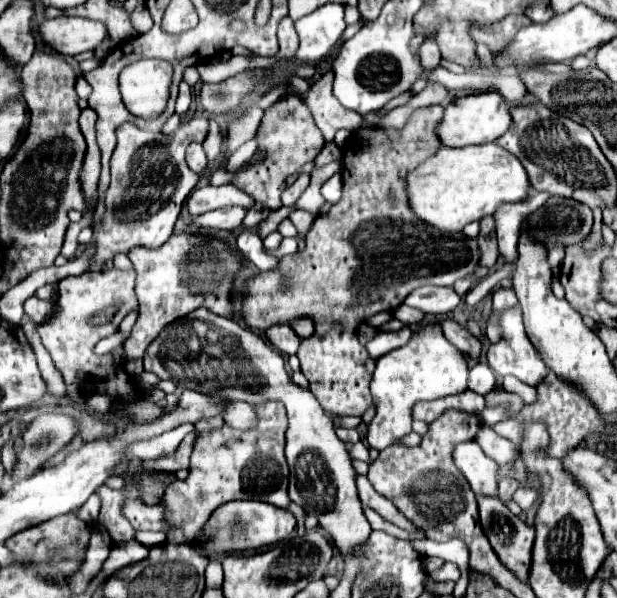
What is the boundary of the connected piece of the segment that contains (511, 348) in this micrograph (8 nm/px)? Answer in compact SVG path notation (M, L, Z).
M512 307L512 309L504 309L496 323L500 325L500 331L502 331L502 339L494 345L490 345L488 349L488 365L492 367L492 371L500 377L504 375L514 375L518 377L520 381L528 383L528 385L536 385L544 379L544 375L548 375L548 369L544 365L544 361L540 359L540 353L534 349L534 345L530 343L526 331L524 331L524 325L522 325L522 315L520 315L520 309L518 307Z

